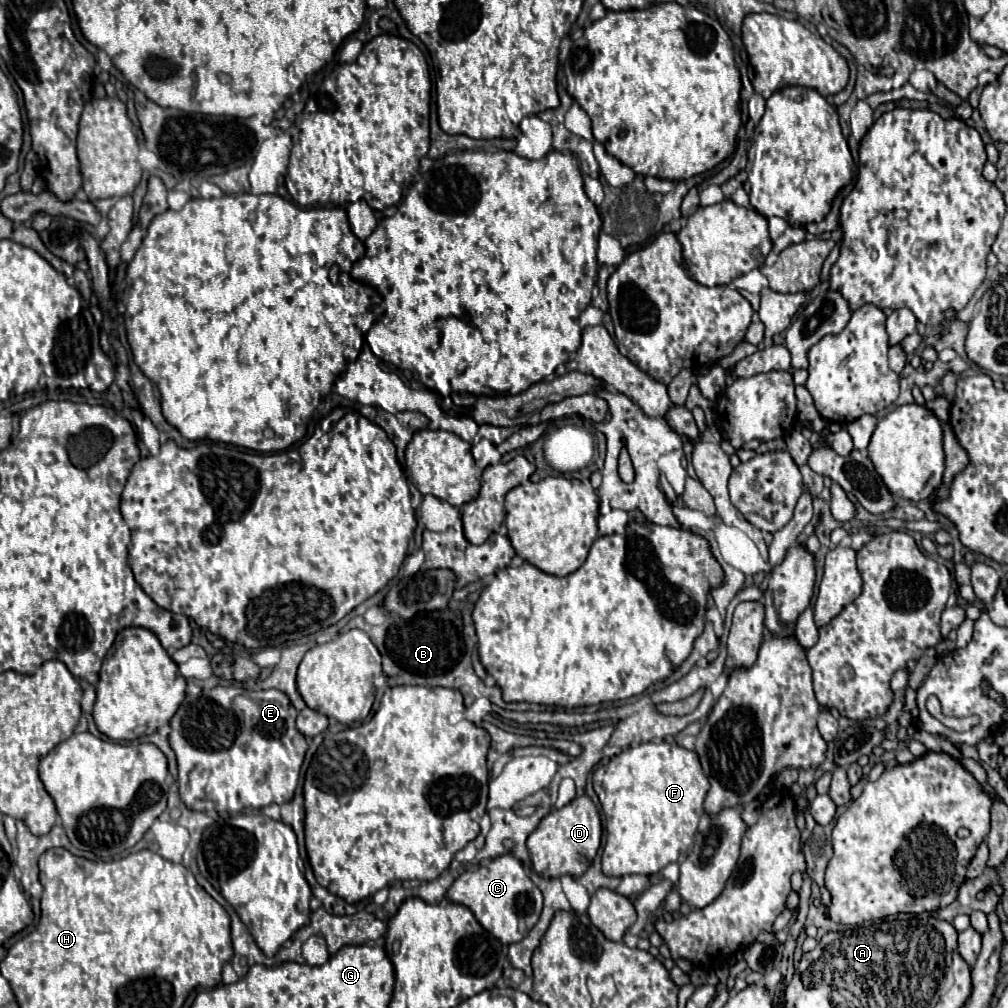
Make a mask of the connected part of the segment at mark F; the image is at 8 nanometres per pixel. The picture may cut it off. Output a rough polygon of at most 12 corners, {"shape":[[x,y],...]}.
{"shape":[[632,745],[592,783],[604,875],[688,853],[710,789],[694,751]]}

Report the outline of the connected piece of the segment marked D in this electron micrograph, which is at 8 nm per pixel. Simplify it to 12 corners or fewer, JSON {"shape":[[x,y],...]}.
{"shape":[[588,795],[550,811],[528,835],[532,867],[580,877],[602,823]]}

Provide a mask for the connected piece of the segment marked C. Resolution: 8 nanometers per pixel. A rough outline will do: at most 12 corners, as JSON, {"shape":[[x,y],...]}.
{"shape":[[504,853],[464,871],[448,899],[506,945],[542,911],[540,889]]}

